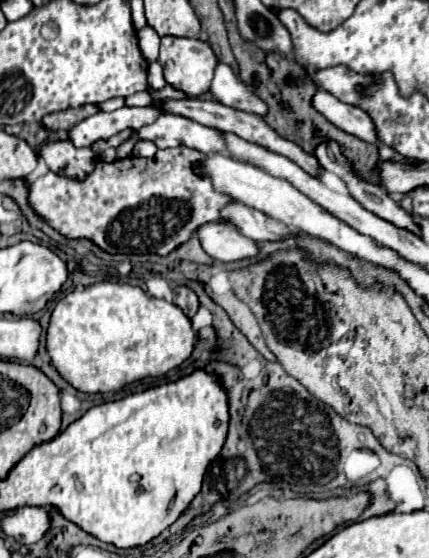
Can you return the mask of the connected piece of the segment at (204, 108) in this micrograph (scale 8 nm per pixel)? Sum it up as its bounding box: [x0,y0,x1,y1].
[126,91,318,175]

